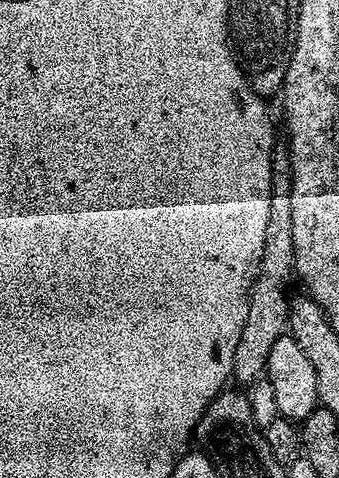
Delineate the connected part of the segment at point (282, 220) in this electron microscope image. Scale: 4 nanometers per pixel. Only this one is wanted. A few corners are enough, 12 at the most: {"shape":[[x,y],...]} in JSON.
{"shape":[[271,150],[265,247],[233,355],[234,380],[264,376],[288,332],[295,252],[291,163]]}

